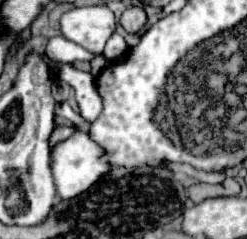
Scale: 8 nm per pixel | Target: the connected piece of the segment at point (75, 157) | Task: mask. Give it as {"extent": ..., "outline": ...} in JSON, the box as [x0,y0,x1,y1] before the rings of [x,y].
{"extent":[52,132,112,200],"outline":[[[76,132],[72,138],[68,138],[66,142],[58,144],[54,148],[54,160],[52,160],[52,174],[54,174],[54,182],[56,182],[56,190],[60,194],[62,200],[70,200],[80,196],[82,192],[86,192],[94,182],[98,182],[112,166],[108,162],[102,160],[102,156],[106,156],[106,150],[102,146],[98,146],[88,134],[84,132]]]}

